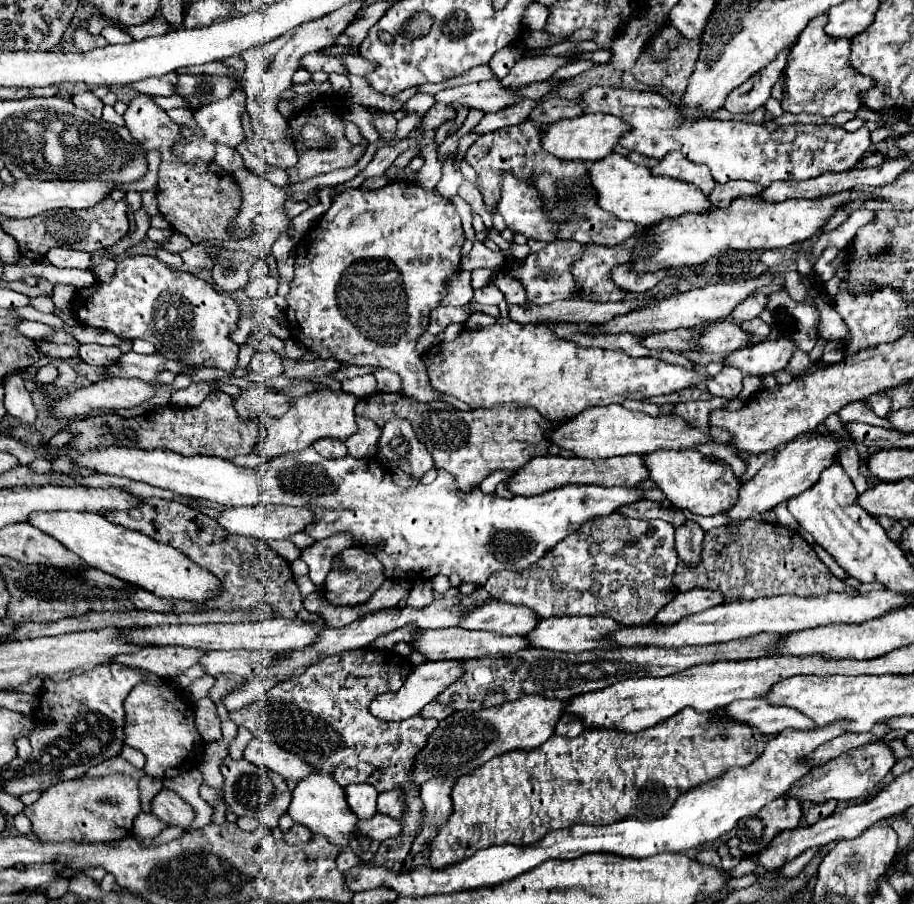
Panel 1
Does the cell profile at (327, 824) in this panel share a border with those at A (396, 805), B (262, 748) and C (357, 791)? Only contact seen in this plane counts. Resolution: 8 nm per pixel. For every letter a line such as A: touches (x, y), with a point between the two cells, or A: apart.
A: apart
B: touches (305, 777)
C: touches (350, 806)

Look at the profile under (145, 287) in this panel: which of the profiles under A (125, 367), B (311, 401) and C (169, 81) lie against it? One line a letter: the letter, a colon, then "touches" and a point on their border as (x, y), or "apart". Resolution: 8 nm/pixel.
A: touches (162, 354)
B: apart
C: apart

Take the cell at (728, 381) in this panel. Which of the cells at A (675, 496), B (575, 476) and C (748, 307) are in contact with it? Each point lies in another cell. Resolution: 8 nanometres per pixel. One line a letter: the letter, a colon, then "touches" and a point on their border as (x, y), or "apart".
A: apart
B: apart
C: apart

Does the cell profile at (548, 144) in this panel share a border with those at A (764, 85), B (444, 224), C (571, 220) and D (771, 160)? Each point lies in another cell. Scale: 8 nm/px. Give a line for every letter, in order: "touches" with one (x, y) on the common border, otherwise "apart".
A: apart
B: apart
C: touches (553, 154)
D: touches (615, 116)

